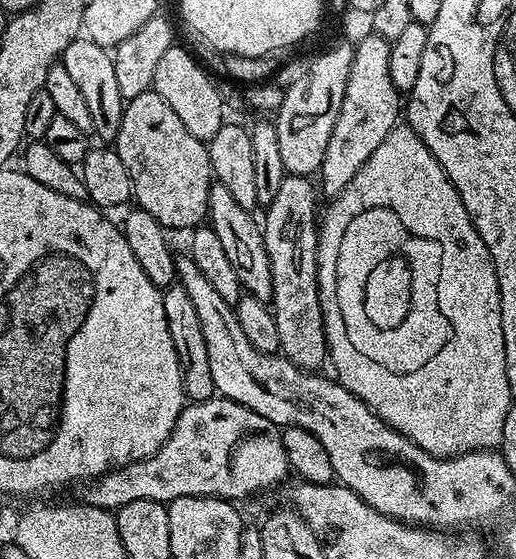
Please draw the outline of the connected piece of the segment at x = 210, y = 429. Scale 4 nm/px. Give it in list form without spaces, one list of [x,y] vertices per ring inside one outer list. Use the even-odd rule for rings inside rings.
[[[213,398],[185,403],[178,414],[178,422],[174,422],[170,438],[166,438],[166,442],[157,452],[121,468],[111,468],[94,480],[83,481],[78,488],[79,503],[115,510],[139,500],[149,500],[167,506],[174,498],[191,496],[216,496],[219,500],[240,502],[243,496],[264,492],[267,488],[274,487],[284,475],[289,475],[288,459],[280,433],[281,429],[262,418],[262,414],[254,414],[254,410],[233,400]]]

